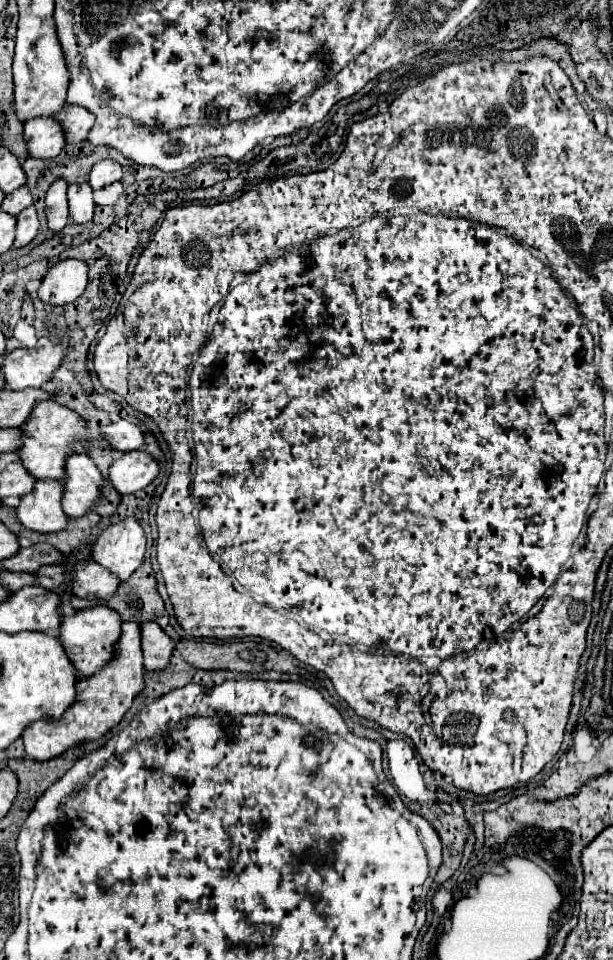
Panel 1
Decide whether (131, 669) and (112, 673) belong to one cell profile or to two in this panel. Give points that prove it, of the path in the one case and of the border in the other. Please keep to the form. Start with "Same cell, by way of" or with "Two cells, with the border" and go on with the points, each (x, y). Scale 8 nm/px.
Same cell, by way of (121, 672)

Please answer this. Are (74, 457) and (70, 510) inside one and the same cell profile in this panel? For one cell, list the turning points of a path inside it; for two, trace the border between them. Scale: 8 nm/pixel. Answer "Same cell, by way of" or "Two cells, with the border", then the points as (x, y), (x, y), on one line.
Same cell, by way of (76, 484)

